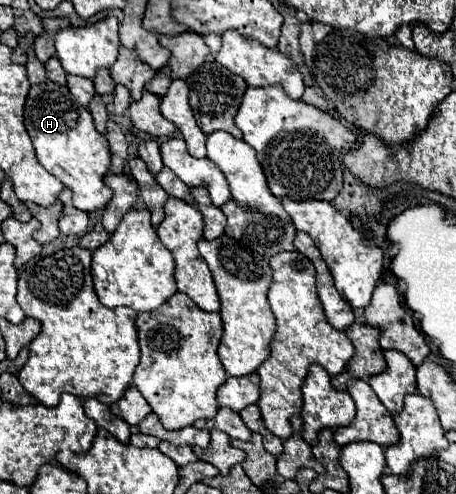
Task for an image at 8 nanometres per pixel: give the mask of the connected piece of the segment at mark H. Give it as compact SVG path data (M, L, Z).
M45 81L33 85L27 95L25 127L39 163L73 191L73 205L87 213L105 209L113 197L113 191L103 181L111 167L111 151L107 139L93 127L89 109L77 103L65 85Z

